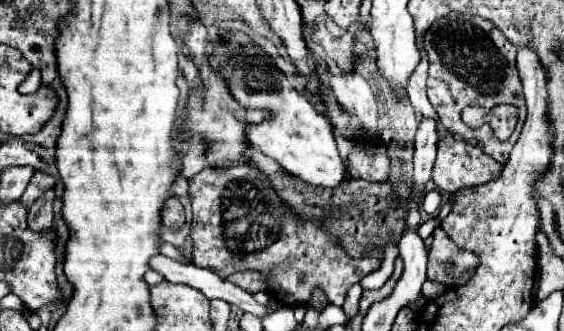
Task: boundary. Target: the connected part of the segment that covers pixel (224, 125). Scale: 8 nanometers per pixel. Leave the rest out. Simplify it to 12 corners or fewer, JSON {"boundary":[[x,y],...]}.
{"boundary":[[211,71],[189,97],[189,135],[211,143],[207,165],[245,155],[245,125],[269,115],[231,99]]}

